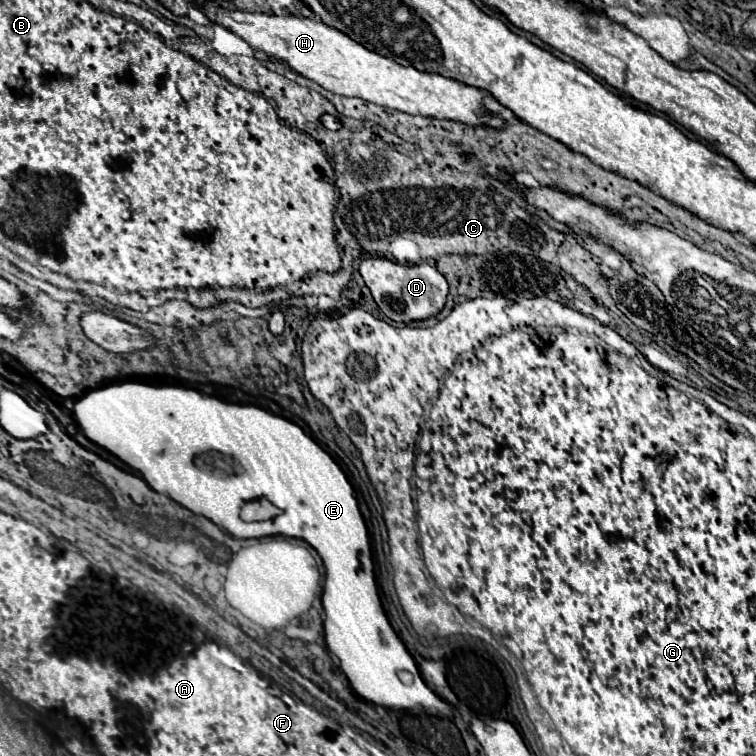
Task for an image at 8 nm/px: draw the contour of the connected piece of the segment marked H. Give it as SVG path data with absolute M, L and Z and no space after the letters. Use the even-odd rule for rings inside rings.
M206 1L200 5L200 11L212 25L220 25L240 39L244 39L256 55L272 61L284 61L292 71L302 77L318 83L320 87L346 95L360 97L364 101L404 111L410 115L424 115L436 119L452 119L468 125L486 123L492 113L482 105L484 97L490 97L486 91L446 79L436 73L420 73L414 67L402 67L392 59L386 59L374 51L368 51L360 43L352 41L342 31L308 17L298 15L266 15L240 9L228 9L218 1ZM474 109L482 109L484 117L478 117Z

